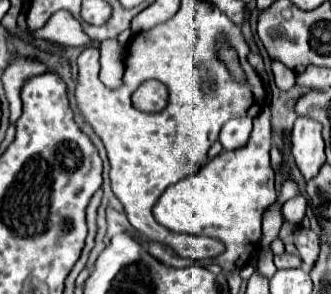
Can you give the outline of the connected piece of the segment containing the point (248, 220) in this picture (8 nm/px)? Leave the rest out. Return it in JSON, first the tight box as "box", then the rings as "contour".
{"box":[148,106,276,270],"contour":[[[264,106],[264,110],[254,118],[254,130],[248,140],[248,146],[232,154],[222,152],[214,160],[206,162],[196,174],[166,188],[166,192],[160,196],[158,204],[154,206],[156,222],[168,228],[170,232],[216,238],[224,244],[228,254],[220,254],[216,258],[206,258],[206,260],[194,260],[186,264],[172,264],[172,254],[169,254],[169,248],[164,244],[150,242],[148,252],[166,266],[174,266],[174,268],[182,268],[190,264],[208,266],[212,262],[220,264],[224,270],[236,270],[238,266],[244,266],[250,260],[252,250],[256,250],[260,244],[262,212],[268,206],[272,206],[272,202],[276,200],[276,188],[274,188],[276,178],[270,166],[270,148],[272,148],[270,108]]]}

